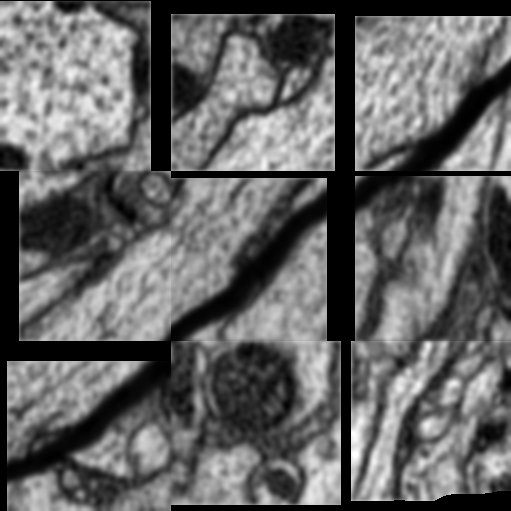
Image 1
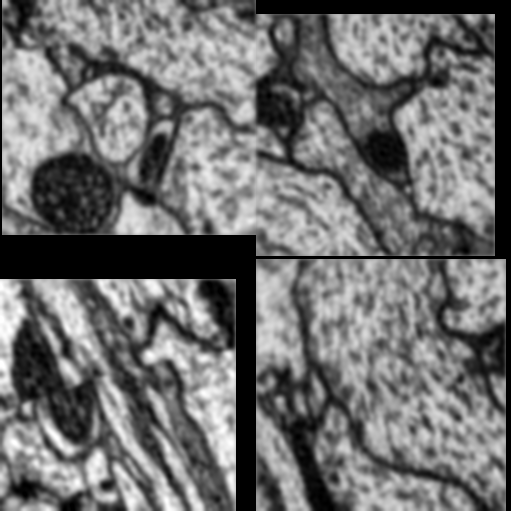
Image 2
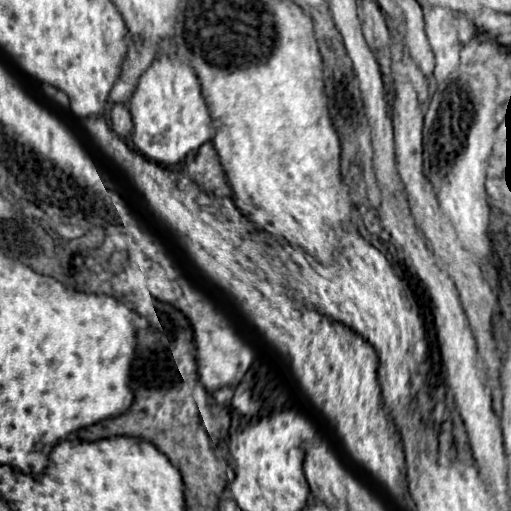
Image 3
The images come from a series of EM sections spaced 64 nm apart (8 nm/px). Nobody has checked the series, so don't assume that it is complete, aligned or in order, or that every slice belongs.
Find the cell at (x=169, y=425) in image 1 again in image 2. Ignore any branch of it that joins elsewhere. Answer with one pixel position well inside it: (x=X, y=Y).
(x=142, y=170)

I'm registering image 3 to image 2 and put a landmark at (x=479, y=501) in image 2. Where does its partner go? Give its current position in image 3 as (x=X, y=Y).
(x=278, y=290)

